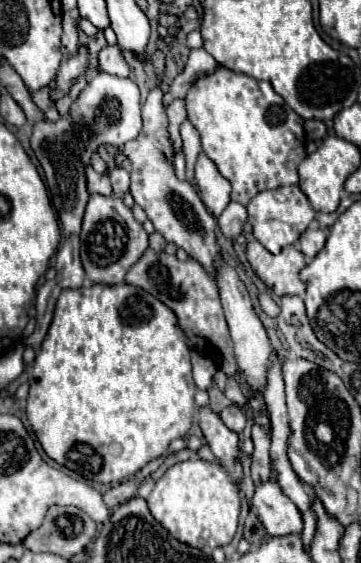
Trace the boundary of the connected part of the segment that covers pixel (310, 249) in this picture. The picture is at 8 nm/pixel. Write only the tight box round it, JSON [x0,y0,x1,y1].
[297,227,327,259]

